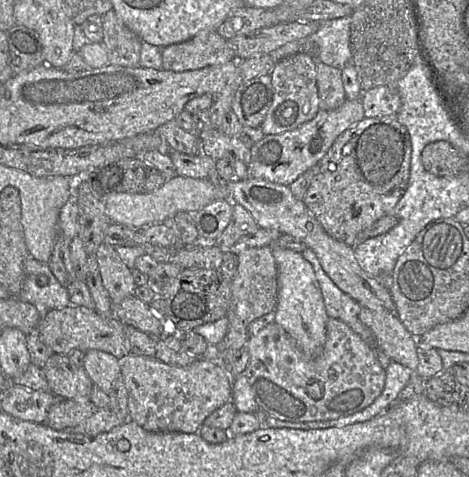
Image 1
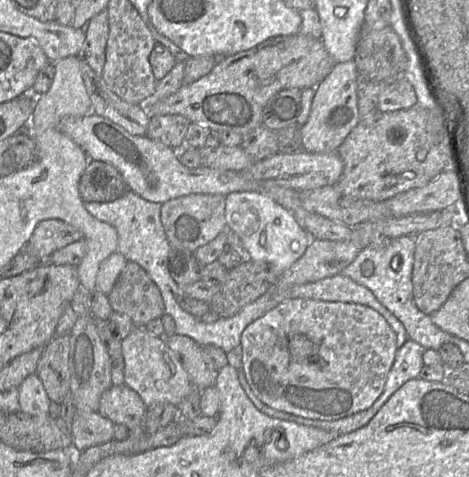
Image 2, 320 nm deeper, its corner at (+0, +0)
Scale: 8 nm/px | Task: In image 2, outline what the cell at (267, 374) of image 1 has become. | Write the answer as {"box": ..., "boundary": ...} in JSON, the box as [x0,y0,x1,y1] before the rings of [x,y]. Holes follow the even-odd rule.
{"box":[241,298,397,421],"boundary":[[[303,298],[284,301],[249,324],[241,335],[241,346],[245,377],[257,398],[276,410],[325,421],[338,420],[372,406],[384,391],[397,352],[394,331],[372,308]],[[295,334],[307,336],[317,346],[317,361],[292,356],[289,340]]]}

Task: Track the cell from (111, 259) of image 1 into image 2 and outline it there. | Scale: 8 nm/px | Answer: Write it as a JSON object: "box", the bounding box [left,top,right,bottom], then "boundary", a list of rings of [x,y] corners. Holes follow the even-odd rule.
{"box":[107,261,164,326],"boundary":[[[128,261],[111,292],[107,295],[112,309],[132,319],[137,326],[164,315],[161,292],[143,267]]]}

